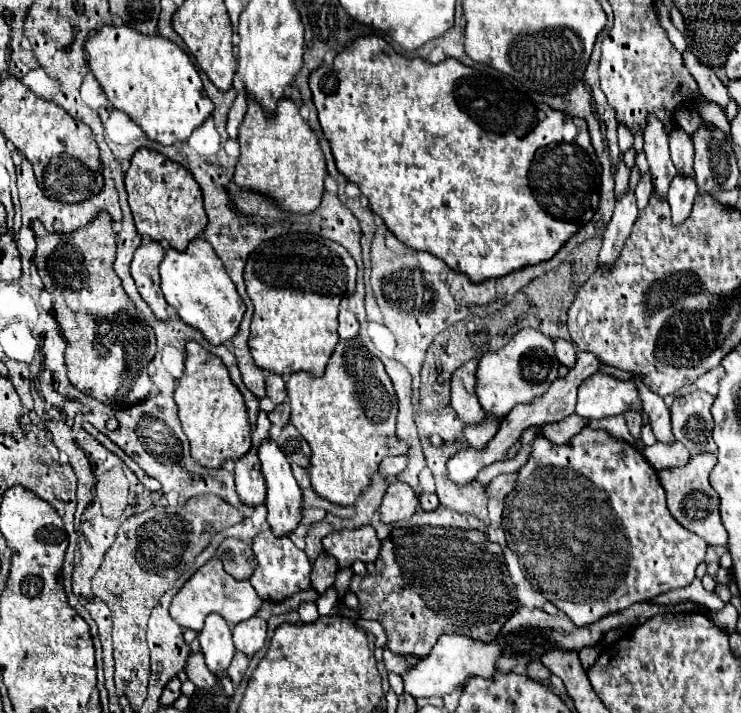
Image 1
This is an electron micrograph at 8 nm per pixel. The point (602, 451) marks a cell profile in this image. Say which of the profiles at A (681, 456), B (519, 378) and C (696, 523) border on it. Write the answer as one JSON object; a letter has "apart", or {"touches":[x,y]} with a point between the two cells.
{"A":{"touches":[649,462]},"B":"apart","C":{"touches":[673,516]}}

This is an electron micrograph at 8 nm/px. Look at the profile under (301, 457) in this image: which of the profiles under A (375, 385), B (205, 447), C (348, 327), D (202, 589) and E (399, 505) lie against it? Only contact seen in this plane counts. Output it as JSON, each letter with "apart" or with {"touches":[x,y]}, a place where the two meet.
{"A":{"touches":[305,440]},"B":"apart","C":"apart","D":"apart","E":"apart"}

